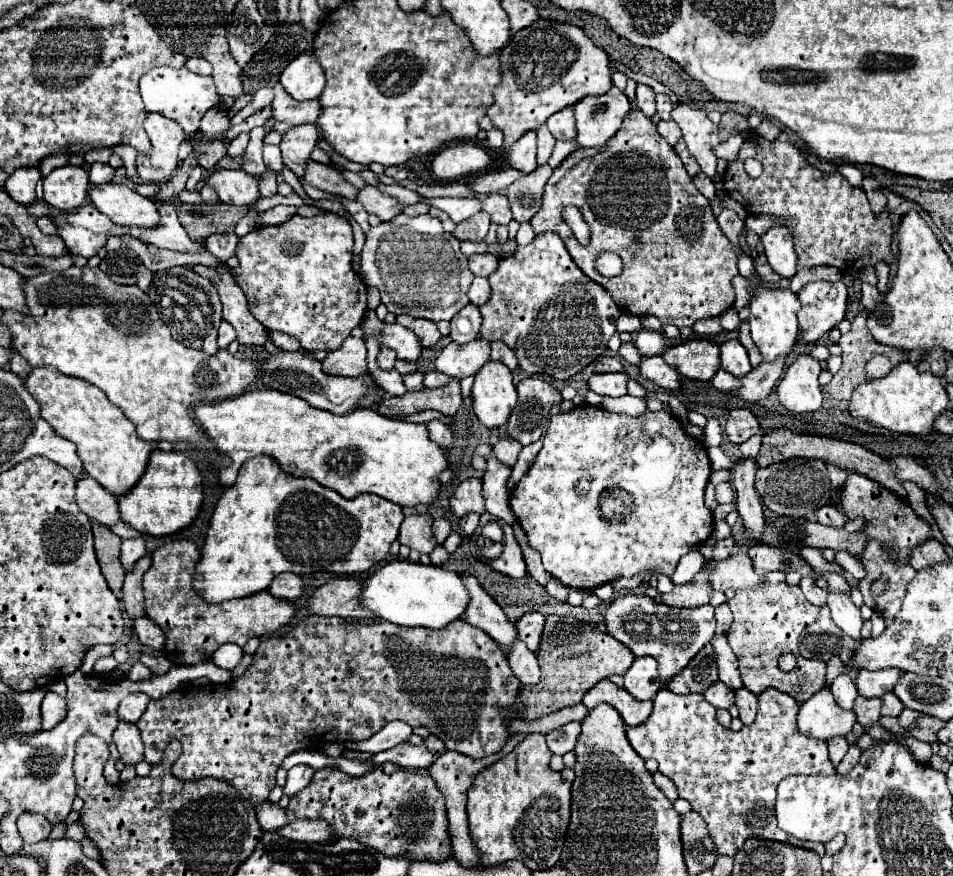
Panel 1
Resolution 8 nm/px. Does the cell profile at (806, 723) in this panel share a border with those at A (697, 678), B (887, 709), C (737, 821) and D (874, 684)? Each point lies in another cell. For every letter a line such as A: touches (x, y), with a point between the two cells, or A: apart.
A: apart
B: apart
C: touches (803, 733)
D: apart

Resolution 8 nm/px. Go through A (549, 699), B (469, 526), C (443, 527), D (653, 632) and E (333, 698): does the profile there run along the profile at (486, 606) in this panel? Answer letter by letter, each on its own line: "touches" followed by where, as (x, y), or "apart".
A: apart
B: apart
C: apart
D: apart
E: touches (483, 631)

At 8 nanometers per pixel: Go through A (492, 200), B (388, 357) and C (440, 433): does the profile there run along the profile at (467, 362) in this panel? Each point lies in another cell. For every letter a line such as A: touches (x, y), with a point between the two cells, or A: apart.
A: apart
B: apart
C: apart

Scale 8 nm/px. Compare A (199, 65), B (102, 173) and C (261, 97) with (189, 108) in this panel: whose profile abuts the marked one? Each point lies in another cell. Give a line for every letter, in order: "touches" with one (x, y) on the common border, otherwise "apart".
A: touches (196, 72)
B: apart
C: apart

